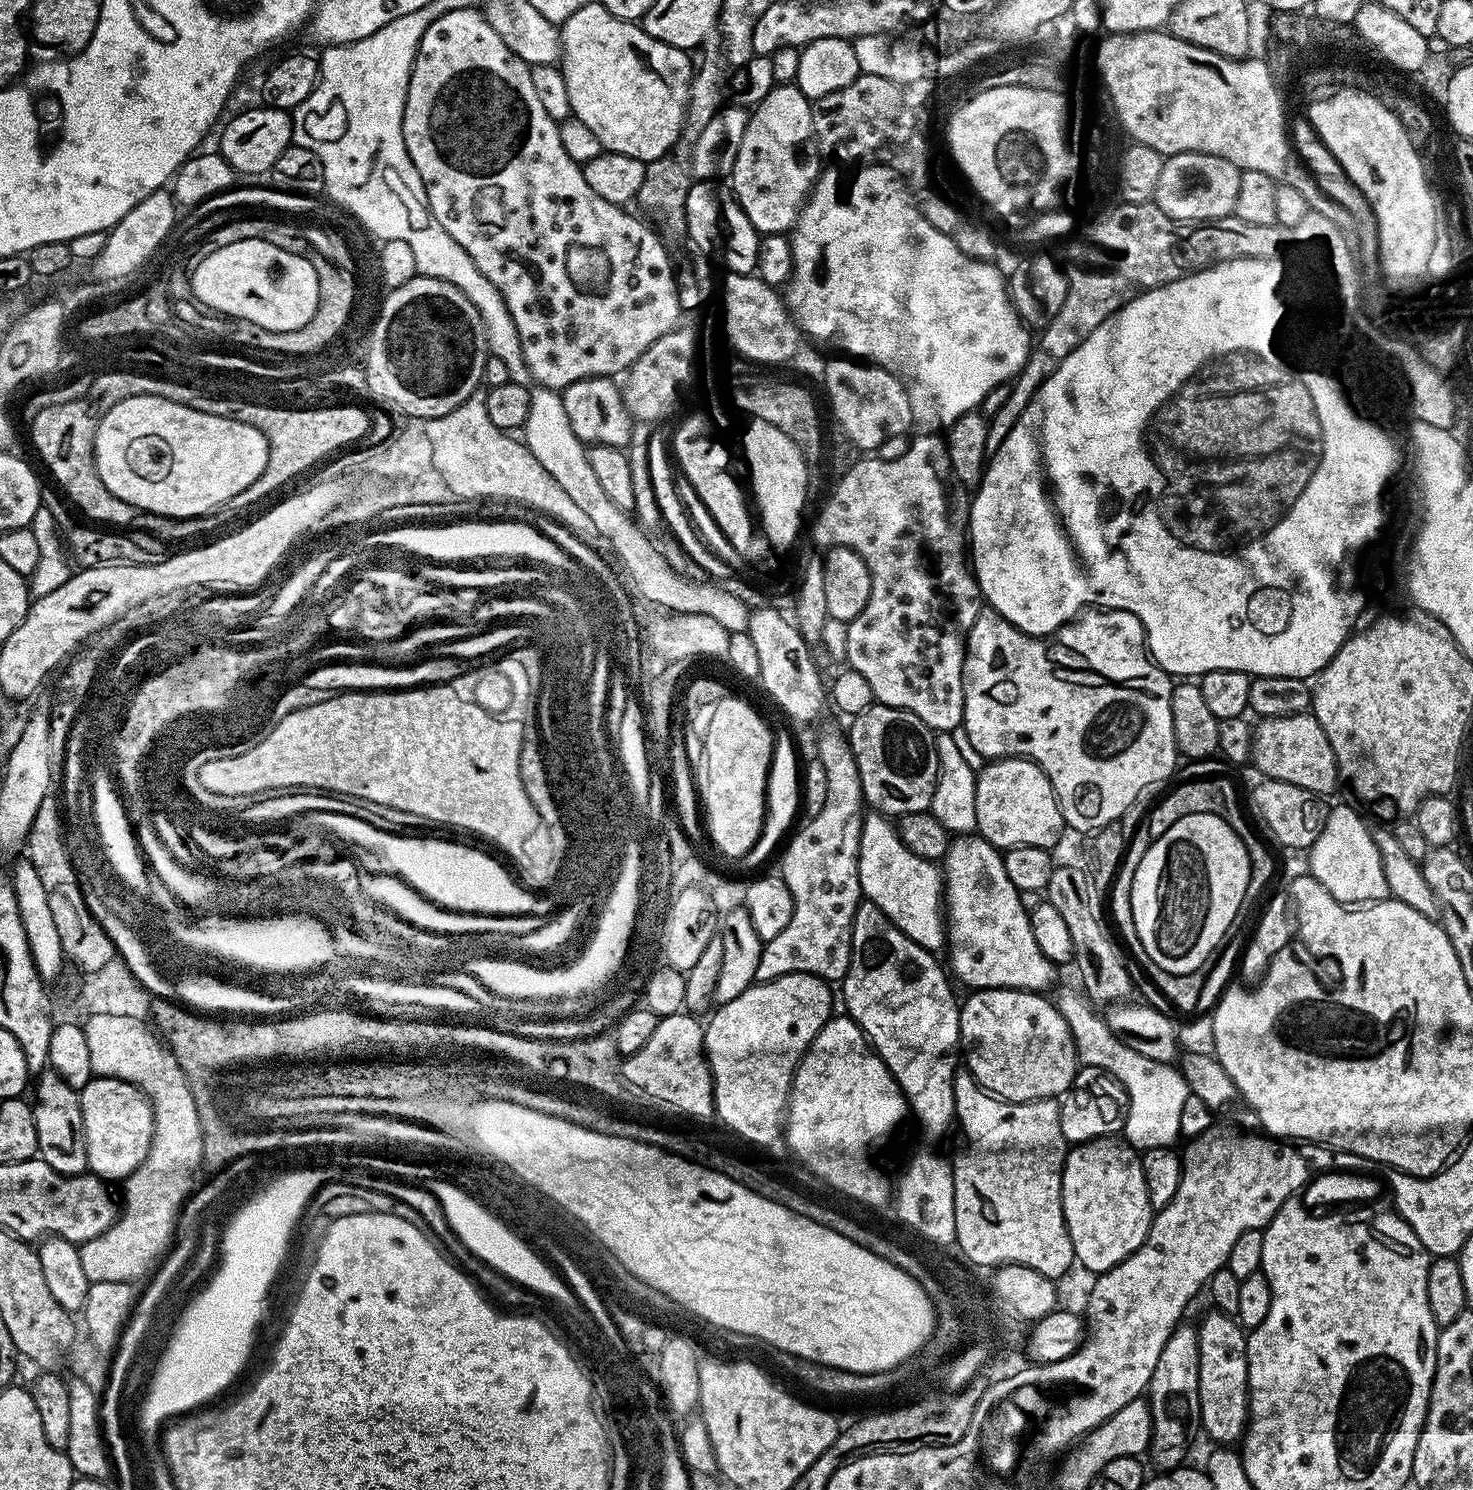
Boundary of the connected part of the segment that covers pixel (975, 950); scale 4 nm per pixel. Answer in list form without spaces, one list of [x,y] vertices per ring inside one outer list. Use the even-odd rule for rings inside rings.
[[[960,834],[955,837],[948,845],[948,853],[944,855],[942,861],[942,872],[946,877],[946,948],[952,951],[952,968],[950,972],[957,981],[961,980],[964,984],[969,984],[969,989],[983,990],[985,988],[1019,988],[1025,992],[1043,993],[1044,988],[1048,988],[1056,980],[1057,965],[1050,962],[1038,950],[1038,942],[1034,942],[1034,930],[1032,929],[1032,917],[1023,909],[1020,891],[1010,882],[1010,877],[1006,875],[1006,866],[1001,849],[995,848],[990,842],[986,842],[979,834]]]

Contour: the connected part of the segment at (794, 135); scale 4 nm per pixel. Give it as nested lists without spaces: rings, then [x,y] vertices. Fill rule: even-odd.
[[[791,83],[776,84],[770,94],[766,94],[766,98],[762,98],[751,109],[746,134],[742,134],[742,146],[738,146],[738,158],[730,177],[730,192],[740,204],[746,218],[750,218],[750,222],[756,227],[757,233],[791,233],[800,210],[804,207],[804,201],[808,199],[816,177],[822,171],[822,156],[816,147],[816,137],[812,130],[812,106],[813,101],[808,100],[795,83]]]

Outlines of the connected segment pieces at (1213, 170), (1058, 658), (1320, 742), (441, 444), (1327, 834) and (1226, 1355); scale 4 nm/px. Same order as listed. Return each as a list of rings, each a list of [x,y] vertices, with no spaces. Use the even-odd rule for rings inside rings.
[[[1183,152],[1167,157],[1160,189],[1154,200],[1170,218],[1189,222],[1217,220],[1235,213],[1238,202],[1238,182],[1241,169],[1235,168],[1226,158],[1201,152]]]
[[[987,606],[981,607],[978,618],[968,635],[968,651],[964,653],[964,722],[966,734],[970,734],[970,742],[974,750],[984,756],[985,761],[1005,760],[1008,756],[1022,756],[1034,761],[1050,778],[1052,793],[1060,803],[1064,815],[1064,823],[1069,829],[1077,828],[1080,832],[1091,834],[1097,828],[1105,828],[1107,824],[1119,821],[1120,815],[1147,790],[1151,784],[1164,780],[1176,768],[1178,753],[1174,738],[1174,718],[1170,718],[1170,698],[1174,687],[1173,677],[1156,665],[1152,659],[1142,622],[1134,614],[1126,610],[1110,608],[1107,610],[1088,610],[1079,618],[1073,619],[1060,627],[1050,636],[1028,636],[1018,630],[1000,612]]]
[[[1308,712],[1293,716],[1265,716],[1259,723],[1252,733],[1250,760],[1256,763],[1261,777],[1302,786],[1302,790],[1310,790],[1321,798],[1327,798],[1338,788],[1340,775],[1334,750],[1330,746],[1330,738],[1326,738],[1326,730],[1322,730],[1315,716]]]
[[[478,390],[470,394],[462,406],[450,410],[450,414],[423,421],[426,438],[430,438],[432,468],[440,471],[445,486],[452,491],[449,493],[461,500],[483,498],[525,504],[527,508],[543,512],[569,528],[583,544],[595,545],[598,537],[594,522],[590,522],[590,517],[570,499],[570,494],[566,494],[566,490],[546,474],[542,462],[534,458],[527,444],[490,422],[484,397],[485,393]]]
[[[1351,803],[1348,804],[1336,804],[1327,809],[1322,830],[1306,852],[1307,871],[1322,882],[1340,904],[1360,906],[1365,902],[1389,899],[1386,874],[1382,874],[1382,858],[1378,846],[1374,846],[1372,828],[1364,825],[1365,817]]]
[[[1209,1310],[1198,1324],[1198,1394],[1203,1435],[1217,1440],[1215,1443],[1220,1446],[1235,1445],[1248,1427],[1248,1337],[1245,1329],[1225,1312]]]

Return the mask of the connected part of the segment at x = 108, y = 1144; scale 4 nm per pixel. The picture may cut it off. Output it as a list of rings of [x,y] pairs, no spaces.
[[[96,1076],[79,1091],[82,1106],[82,1122],[86,1138],[86,1154],[88,1155],[88,1172],[99,1176],[105,1182],[123,1182],[138,1166],[144,1164],[148,1152],[152,1149],[152,1135],[156,1117],[152,1115],[152,1104],[140,1089],[121,1080],[109,1076]]]

